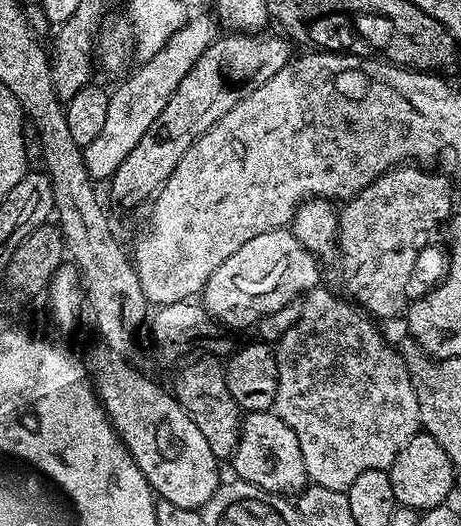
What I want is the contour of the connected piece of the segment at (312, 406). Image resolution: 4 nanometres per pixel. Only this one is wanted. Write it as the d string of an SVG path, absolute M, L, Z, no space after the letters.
M315 288L305 295L300 320L295 326L288 328L288 332L284 332L284 336L276 343L278 387L276 388L276 400L273 409L276 411L278 418L284 420L284 424L288 424L288 428L292 428L292 432L296 432L296 440L300 440L300 456L304 456L307 479L316 486L347 491L352 484L352 480L356 480L356 476L360 476L360 472L368 472L369 470L389 471L392 460L396 460L400 448L404 448L404 444L408 444L408 440L412 440L412 436L419 433L420 408L416 404L416 392L412 388L412 380L410 373L406 370L403 355L395 347L394 351L382 339L381 332L373 326L375 323L361 309L355 308L349 301L346 301L347 303L341 302L332 291L322 289Z

